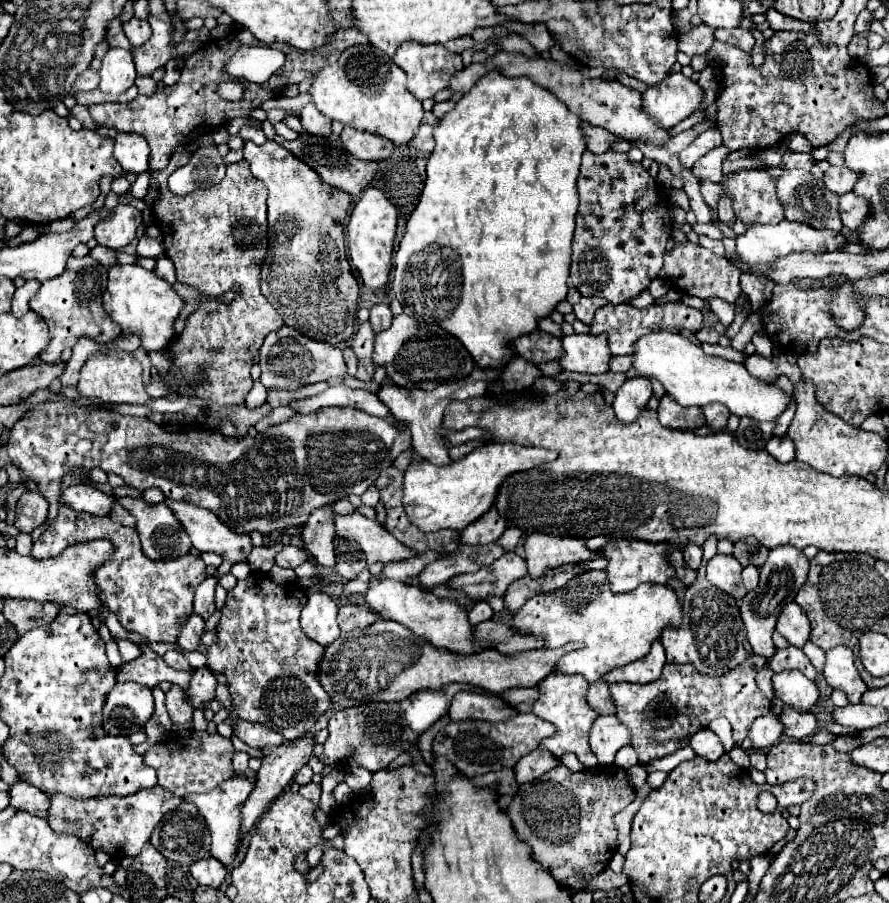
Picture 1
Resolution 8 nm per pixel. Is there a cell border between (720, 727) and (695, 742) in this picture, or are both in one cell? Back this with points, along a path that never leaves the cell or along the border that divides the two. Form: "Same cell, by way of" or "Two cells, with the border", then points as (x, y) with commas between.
Two cells, with the border (708, 727), (713, 732), (715, 732), (717, 736), (719, 736), (721, 742), (723, 743), (726, 753)

